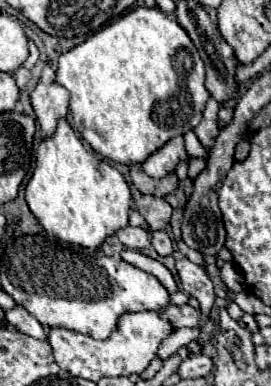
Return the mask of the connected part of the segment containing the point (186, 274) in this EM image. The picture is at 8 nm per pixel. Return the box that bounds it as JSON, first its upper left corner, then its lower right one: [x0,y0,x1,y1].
[176,258,216,322]

